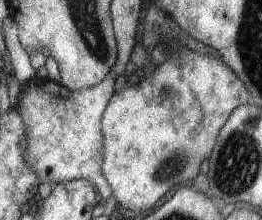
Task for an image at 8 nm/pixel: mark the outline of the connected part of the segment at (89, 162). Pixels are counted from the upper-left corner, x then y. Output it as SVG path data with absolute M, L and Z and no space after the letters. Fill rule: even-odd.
M111 72L98 86L73 91L61 84L59 78L29 81L28 85L19 86L17 108L26 125L26 134L22 139L24 158L28 168L39 178L41 183L50 183L57 187L66 181L86 179L94 184L99 194L106 201L114 196L114 187L107 179L104 165L106 162L106 135L104 134L104 115L115 95L115 84L118 76Z

